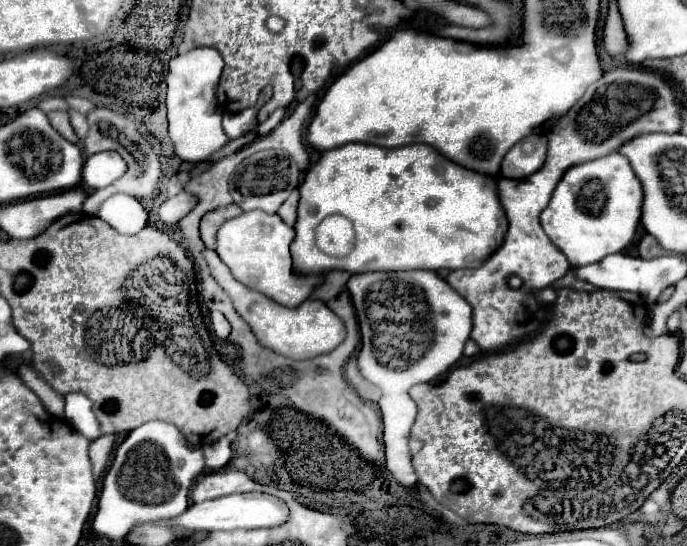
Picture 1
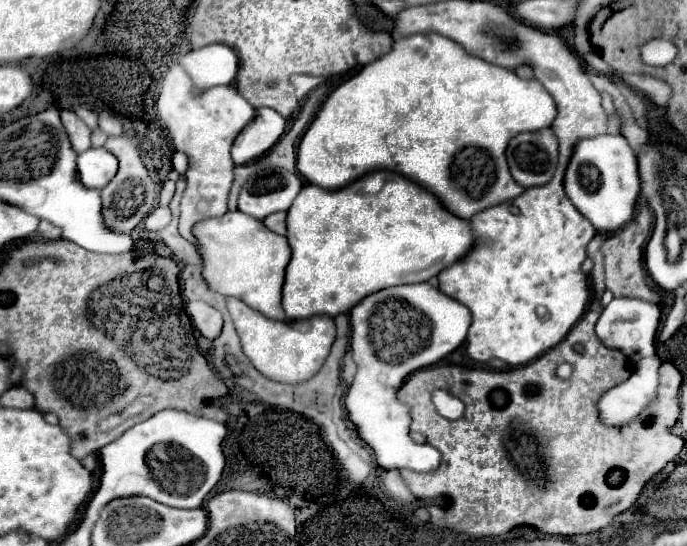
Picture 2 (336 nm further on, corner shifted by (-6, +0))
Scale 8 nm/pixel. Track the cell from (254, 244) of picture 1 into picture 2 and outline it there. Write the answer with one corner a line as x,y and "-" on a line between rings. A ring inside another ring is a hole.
227,211
223,217
197,223
195,237
199,241
199,253
203,259
203,277
207,279
211,291
239,297
269,319
285,319
281,307
281,287
285,279
285,267
291,257
291,247
283,235
275,235
251,215

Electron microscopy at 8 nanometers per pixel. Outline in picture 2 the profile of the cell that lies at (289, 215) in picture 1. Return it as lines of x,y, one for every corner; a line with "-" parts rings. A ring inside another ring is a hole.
279,211
279,213
273,213
273,215
265,217
263,223
265,223
271,231
275,231
275,233
279,233
279,235
287,235
287,213
285,213
285,211

